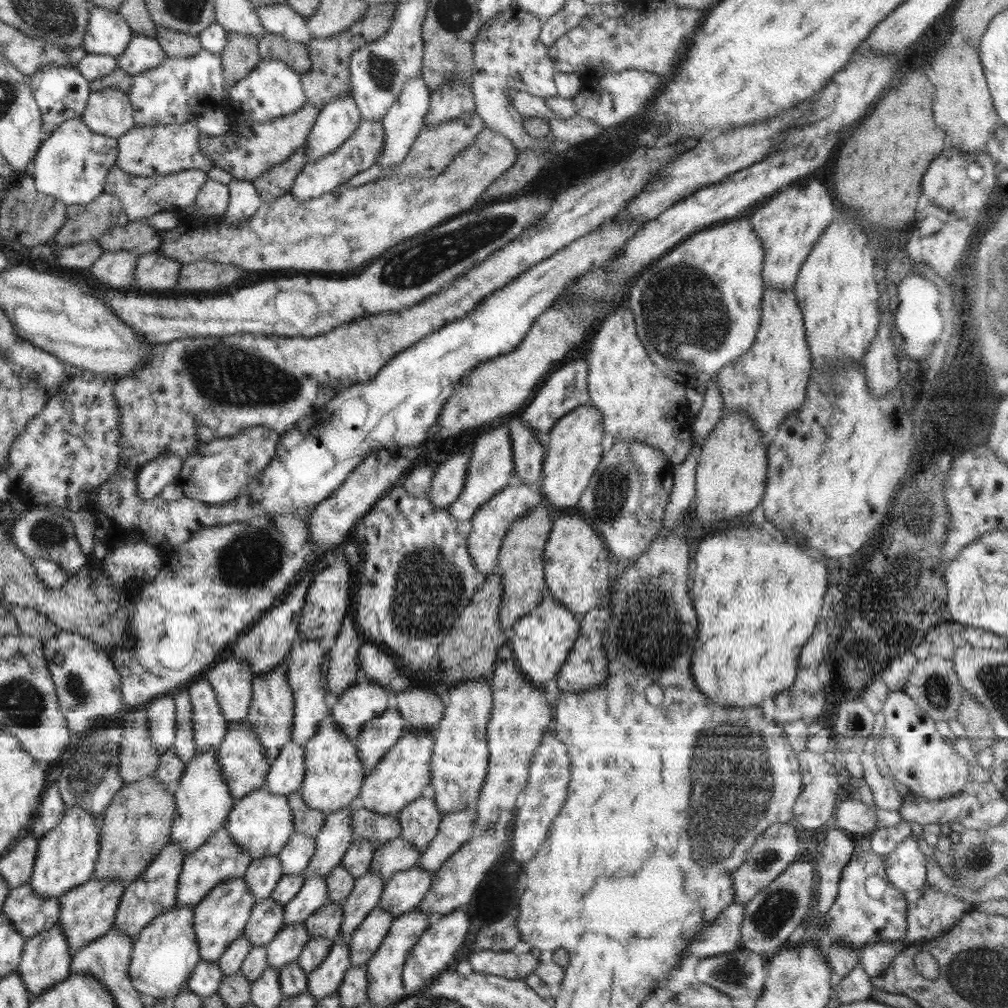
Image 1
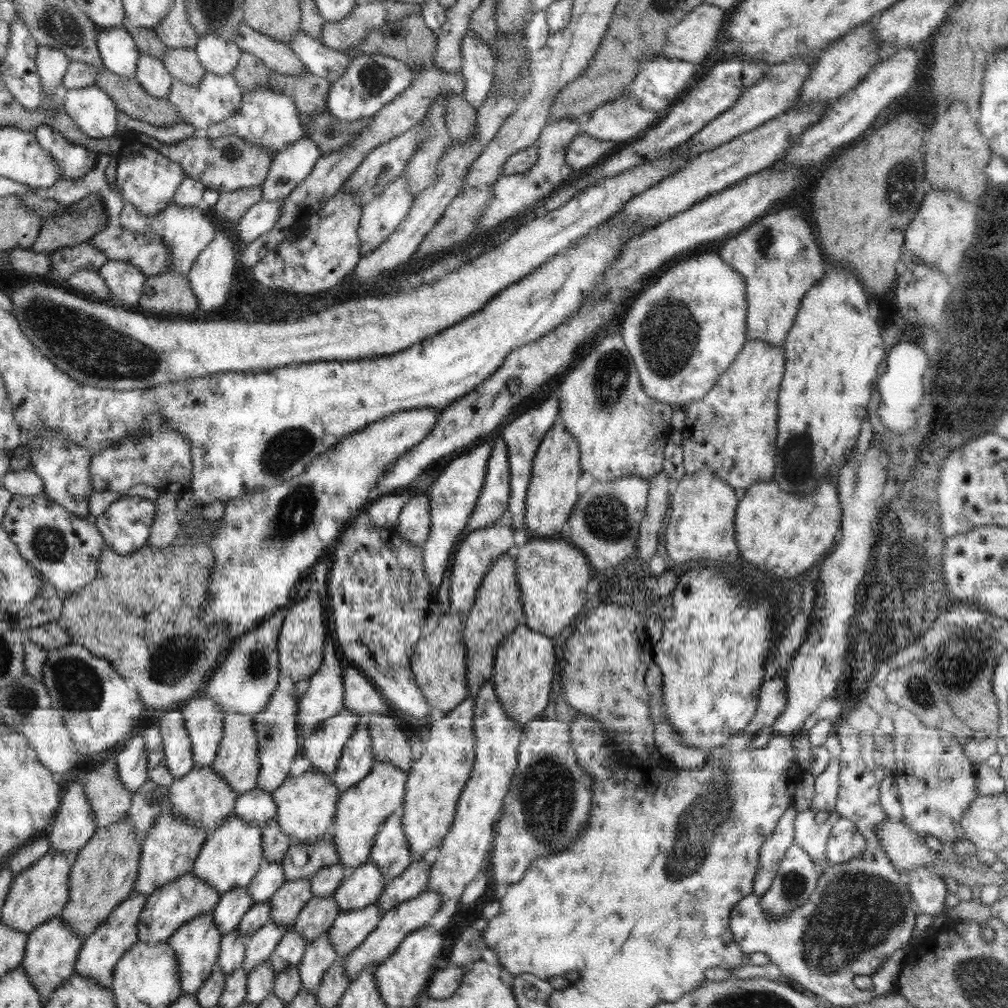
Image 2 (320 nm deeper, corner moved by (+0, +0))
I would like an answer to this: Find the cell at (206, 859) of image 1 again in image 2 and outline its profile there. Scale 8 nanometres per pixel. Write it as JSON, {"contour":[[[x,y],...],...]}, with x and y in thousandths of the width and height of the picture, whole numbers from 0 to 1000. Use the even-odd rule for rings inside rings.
{"contour":[[[191,863],[160,879],[146,889],[146,895],[137,912],[137,933],[153,938],[169,932],[188,912],[208,907],[219,889],[203,873],[196,871]]]}

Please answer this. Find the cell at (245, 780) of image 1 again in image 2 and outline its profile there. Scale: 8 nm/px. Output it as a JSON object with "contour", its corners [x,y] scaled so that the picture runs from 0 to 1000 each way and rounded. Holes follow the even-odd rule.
{"contour":[[[209,760],[191,762],[181,772],[174,773],[170,779],[169,796],[171,806],[174,810],[185,812],[190,819],[211,824],[219,818],[219,814],[224,813],[233,804],[236,787],[230,785],[223,772],[213,767]]]}

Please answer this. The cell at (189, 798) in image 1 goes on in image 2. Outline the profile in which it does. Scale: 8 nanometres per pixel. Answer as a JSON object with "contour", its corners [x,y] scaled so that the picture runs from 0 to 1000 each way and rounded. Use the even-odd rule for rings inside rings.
{"contour":[[[167,802],[142,828],[138,862],[132,884],[147,889],[155,882],[191,863],[191,857],[204,835],[206,823],[190,819],[185,812],[174,810]]]}

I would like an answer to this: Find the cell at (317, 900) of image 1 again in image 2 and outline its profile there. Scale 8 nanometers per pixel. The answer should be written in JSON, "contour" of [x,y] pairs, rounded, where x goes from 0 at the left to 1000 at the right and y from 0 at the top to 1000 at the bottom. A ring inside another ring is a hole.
{"contour":[[[266,912],[266,915],[248,929],[243,937],[243,949],[239,960],[246,965],[266,951],[283,927],[281,919],[272,917],[270,912]]]}

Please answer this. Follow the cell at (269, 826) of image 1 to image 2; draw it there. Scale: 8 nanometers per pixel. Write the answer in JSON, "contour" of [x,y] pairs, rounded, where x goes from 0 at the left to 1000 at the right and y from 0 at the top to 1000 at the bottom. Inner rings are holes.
{"contour":[[[230,808],[224,813],[219,814],[216,821],[207,824],[204,828],[204,835],[192,854],[191,866],[203,873],[218,887],[222,887],[233,881],[246,879],[262,851],[259,821],[248,819]]]}

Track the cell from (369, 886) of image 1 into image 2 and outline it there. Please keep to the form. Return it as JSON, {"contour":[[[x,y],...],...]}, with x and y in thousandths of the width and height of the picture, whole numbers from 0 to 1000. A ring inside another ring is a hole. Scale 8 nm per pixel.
{"contour":[[[325,925],[307,935],[300,952],[295,958],[299,970],[299,980],[313,982],[318,975],[321,965],[335,949],[336,946],[325,932]]]}

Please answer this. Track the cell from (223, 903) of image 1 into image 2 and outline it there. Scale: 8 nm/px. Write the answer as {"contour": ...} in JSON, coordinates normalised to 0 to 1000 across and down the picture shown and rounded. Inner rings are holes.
{"contour":[[[201,907],[179,919],[179,922],[166,933],[169,940],[177,951],[178,967],[180,972],[180,986],[193,986],[201,978],[202,973],[209,967],[212,957],[215,956],[219,933],[222,928],[216,924],[211,907]]]}

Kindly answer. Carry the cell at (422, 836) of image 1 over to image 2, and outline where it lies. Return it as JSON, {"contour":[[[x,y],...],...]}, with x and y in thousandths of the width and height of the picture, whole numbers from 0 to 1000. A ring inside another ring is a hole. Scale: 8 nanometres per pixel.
{"contour":[[[386,810],[375,822],[366,849],[383,869],[383,874],[393,871],[410,854],[408,843],[399,821],[398,811]]]}

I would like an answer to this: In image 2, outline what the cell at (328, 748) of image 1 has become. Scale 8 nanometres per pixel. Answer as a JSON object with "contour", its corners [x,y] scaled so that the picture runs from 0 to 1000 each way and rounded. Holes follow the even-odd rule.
{"contour":[[[308,762],[298,770],[288,768],[270,787],[270,793],[275,800],[272,813],[277,817],[278,823],[287,827],[290,833],[307,835],[318,831],[328,825],[335,792],[335,781],[314,762]]]}

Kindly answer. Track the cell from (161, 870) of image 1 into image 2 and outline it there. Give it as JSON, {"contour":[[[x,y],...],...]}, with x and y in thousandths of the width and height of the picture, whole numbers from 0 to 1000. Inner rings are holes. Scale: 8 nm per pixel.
{"contour":[[[133,883],[97,918],[91,927],[83,931],[73,957],[74,966],[80,966],[83,970],[90,970],[93,974],[110,980],[115,955],[130,938],[138,934],[137,912],[145,895],[146,889]]]}

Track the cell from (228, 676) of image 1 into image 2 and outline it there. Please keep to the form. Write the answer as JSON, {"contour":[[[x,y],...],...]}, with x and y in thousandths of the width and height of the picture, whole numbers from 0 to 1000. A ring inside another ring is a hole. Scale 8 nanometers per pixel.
{"contour":[[[193,690],[182,699],[183,721],[187,725],[192,761],[209,760],[222,728],[224,707],[211,692]]]}

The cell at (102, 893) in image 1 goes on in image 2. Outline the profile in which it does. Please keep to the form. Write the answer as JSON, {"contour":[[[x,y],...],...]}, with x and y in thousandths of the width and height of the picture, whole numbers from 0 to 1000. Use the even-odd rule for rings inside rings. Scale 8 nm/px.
{"contour":[[[56,909],[27,927],[21,957],[29,973],[33,975],[33,979],[40,985],[44,993],[49,991],[49,986],[53,982],[69,972],[69,969],[74,966],[73,957],[84,931],[69,923],[64,917],[60,909]]]}

